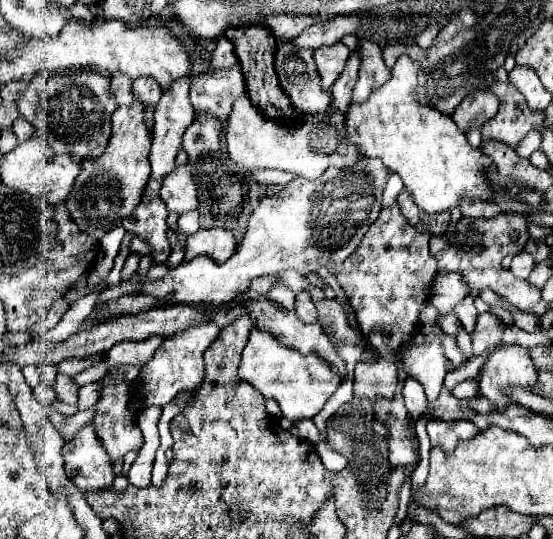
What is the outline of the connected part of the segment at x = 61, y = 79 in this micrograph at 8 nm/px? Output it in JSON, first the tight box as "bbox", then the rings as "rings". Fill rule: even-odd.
{"bbox":[18,71,116,159],"rings":[[[66,71],[60,75],[38,73],[18,99],[20,115],[40,131],[54,153],[72,153],[80,159],[100,157],[104,153],[112,133],[110,115],[116,107],[110,79],[90,71]]]}

